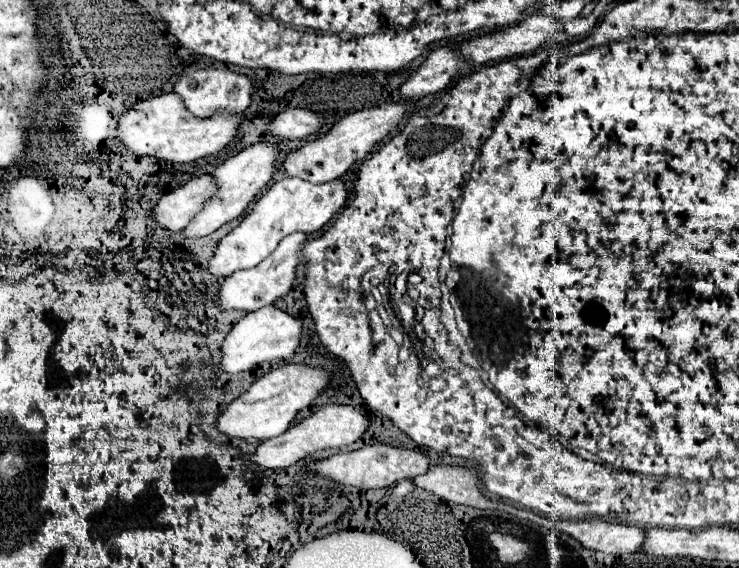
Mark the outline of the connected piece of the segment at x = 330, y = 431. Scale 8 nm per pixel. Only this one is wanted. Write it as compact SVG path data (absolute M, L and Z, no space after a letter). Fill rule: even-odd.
M328 404L322 406L320 410L312 412L308 418L304 418L302 422L290 426L282 436L264 440L258 444L258 448L254 450L254 454L250 456L250 462L254 462L260 468L268 468L268 470L278 470L278 468L288 468L300 460L304 460L306 456L324 450L324 448L344 448L354 444L358 438L362 438L362 434L368 430L368 418L358 412L352 406L338 406L338 404Z

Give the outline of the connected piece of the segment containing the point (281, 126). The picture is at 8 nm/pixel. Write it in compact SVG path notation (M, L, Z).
M294 108L284 110L270 118L266 132L276 140L306 140L322 126L324 126L322 116L304 108Z

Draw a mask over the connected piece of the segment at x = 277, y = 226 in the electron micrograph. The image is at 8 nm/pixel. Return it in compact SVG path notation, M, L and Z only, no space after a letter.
M282 178L272 184L242 218L242 222L228 232L216 246L214 258L208 262L208 272L216 278L226 278L236 270L252 268L274 252L278 242L292 232L318 232L322 226L346 204L348 192L344 182L332 180L326 184L310 184L300 178Z

